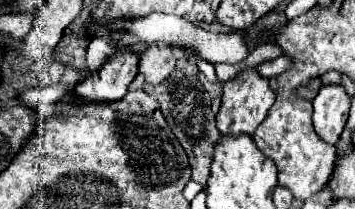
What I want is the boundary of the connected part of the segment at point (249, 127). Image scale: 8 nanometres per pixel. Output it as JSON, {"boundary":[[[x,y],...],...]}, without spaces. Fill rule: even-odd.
{"boundary":[[[244,70],[242,74],[238,74],[236,78],[232,78],[224,84],[222,106],[220,106],[220,112],[216,114],[218,132],[226,134],[226,136],[242,136],[242,134],[252,136],[256,132],[256,128],[268,116],[268,110],[274,104],[274,98],[276,96],[274,96],[272,88],[268,86],[268,78],[262,78],[254,70]]]}

